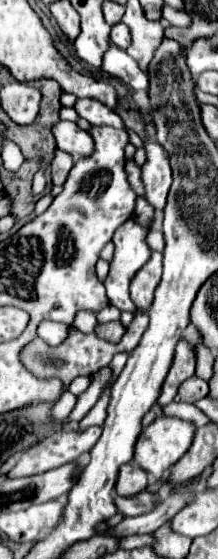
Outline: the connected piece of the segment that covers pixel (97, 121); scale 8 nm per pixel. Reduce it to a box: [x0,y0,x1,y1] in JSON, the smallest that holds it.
[76,98,124,128]

